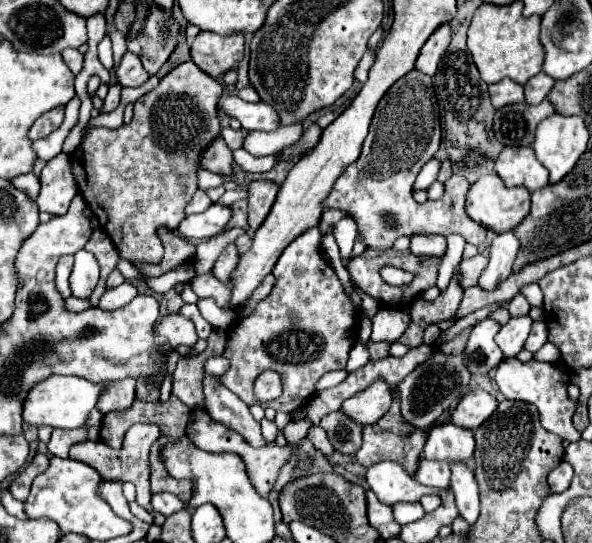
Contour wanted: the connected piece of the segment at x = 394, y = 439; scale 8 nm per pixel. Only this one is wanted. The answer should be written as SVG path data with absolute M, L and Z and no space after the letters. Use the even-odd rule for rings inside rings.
M394 387L392 389L392 407L388 409L388 413L374 425L364 427L364 443L358 449L356 459L364 467L380 463L382 459L398 459L398 463L402 463L402 467L406 467L406 471L410 471L414 475L414 471L418 469L418 459L422 457L422 449L426 445L426 435L428 435L428 431L414 431L414 427L406 427L406 423L402 423L402 415L398 411L398 389Z

